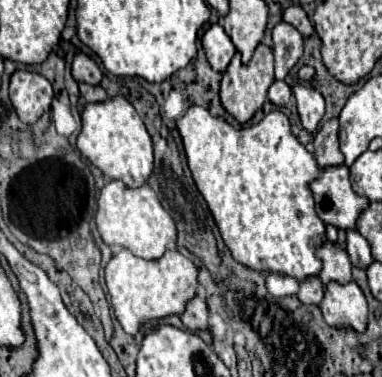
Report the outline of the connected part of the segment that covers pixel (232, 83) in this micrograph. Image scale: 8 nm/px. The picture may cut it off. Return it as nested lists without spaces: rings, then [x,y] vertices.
[[[258,44],[252,60],[248,64],[242,64],[240,54],[236,52],[230,66],[224,70],[224,76],[222,76],[222,86],[220,86],[222,106],[238,122],[248,122],[256,114],[256,110],[260,110],[262,104],[266,102],[266,94],[268,94],[268,88],[272,82],[274,82],[274,54],[272,54],[270,46]]]

